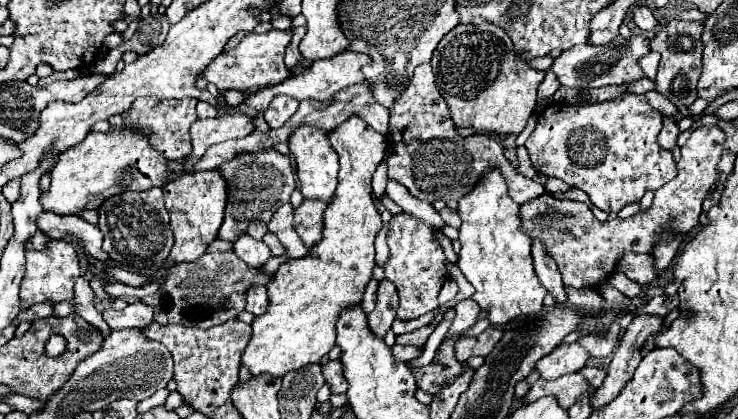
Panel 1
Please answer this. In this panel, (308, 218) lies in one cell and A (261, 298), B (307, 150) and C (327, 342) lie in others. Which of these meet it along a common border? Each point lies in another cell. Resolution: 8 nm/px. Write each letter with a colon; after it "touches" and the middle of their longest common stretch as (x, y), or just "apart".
A: apart
B: touches (317, 198)
C: touches (321, 228)

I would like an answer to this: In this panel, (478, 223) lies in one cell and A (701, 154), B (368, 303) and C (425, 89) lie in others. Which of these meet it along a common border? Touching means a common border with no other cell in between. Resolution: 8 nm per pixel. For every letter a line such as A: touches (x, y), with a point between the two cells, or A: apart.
A: touches (521, 224)
B: apart
C: touches (505, 181)

